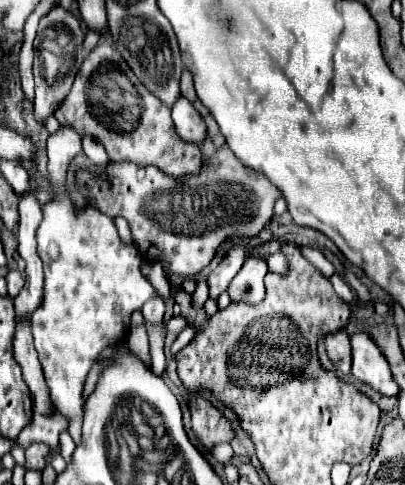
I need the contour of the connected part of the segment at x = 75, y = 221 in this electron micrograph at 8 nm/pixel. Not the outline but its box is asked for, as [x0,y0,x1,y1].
[32,128,156,445]

